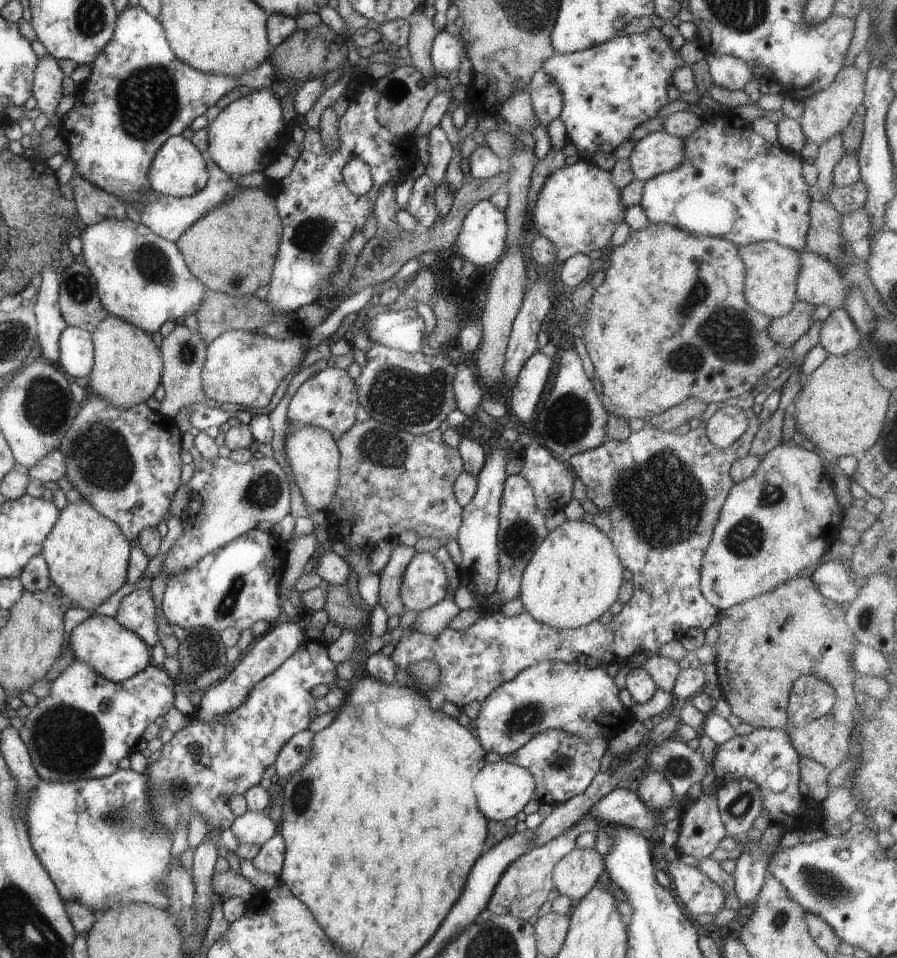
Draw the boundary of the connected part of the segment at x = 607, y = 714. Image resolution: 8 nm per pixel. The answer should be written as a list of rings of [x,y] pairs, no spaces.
[[[539,661],[520,670],[511,680],[496,686],[480,702],[478,715],[472,722],[472,731],[485,753],[496,752],[501,756],[517,750],[533,738],[533,735],[545,729],[561,729],[584,741],[595,737],[609,740],[635,721],[631,709],[625,708],[619,701],[618,692],[613,679],[607,675],[601,664],[595,668],[586,668],[584,664],[575,662]]]

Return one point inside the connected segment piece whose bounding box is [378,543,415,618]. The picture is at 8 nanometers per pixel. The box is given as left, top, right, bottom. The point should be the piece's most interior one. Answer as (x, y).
(390, 577)

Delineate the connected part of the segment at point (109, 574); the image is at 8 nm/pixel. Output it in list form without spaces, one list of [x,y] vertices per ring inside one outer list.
[[[82,500],[74,504],[67,503],[65,508],[59,511],[53,528],[43,539],[40,553],[55,590],[65,596],[71,607],[83,608],[87,614],[93,614],[97,606],[126,582],[126,566],[131,545],[114,522],[102,517],[90,504]]]

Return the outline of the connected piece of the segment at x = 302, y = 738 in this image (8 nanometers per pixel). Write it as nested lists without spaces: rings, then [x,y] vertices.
[[[303,729],[293,734],[279,749],[274,760],[275,779],[280,782],[285,780],[288,776],[291,776],[291,773],[297,772],[306,763],[310,755],[310,742],[314,734],[311,730]]]

